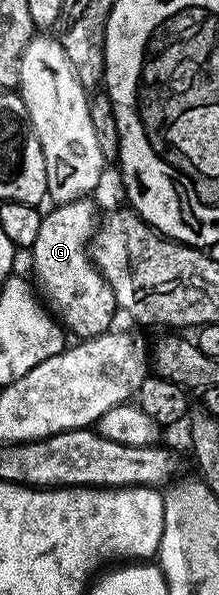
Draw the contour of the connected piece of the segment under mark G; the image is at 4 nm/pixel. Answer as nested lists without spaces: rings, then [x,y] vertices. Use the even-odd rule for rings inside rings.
[[[82,197],[46,210],[41,219],[41,228],[37,231],[37,243],[33,243],[29,250],[31,265],[39,280],[38,292],[47,296],[62,328],[68,334],[76,333],[79,339],[108,332],[112,328],[111,320],[117,314],[113,287],[109,287],[106,279],[99,274],[89,252],[92,237],[101,220],[101,212],[93,202],[91,197]]]

